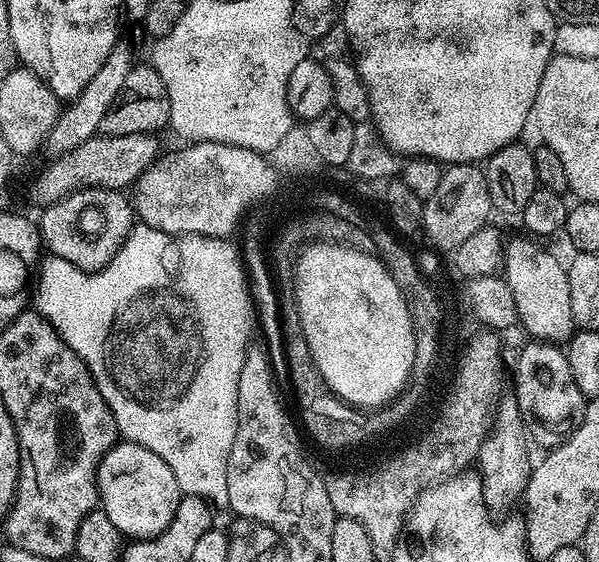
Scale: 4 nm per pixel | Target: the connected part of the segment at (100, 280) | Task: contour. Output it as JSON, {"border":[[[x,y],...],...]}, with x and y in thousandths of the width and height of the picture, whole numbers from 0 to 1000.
{"border":[[[230,397],[217,409],[212,418],[210,429],[200,440],[200,447],[194,447],[194,454],[184,466],[175,472],[167,482],[159,486],[142,486],[127,475],[120,475],[120,468],[114,468],[114,461],[100,461],[88,454],[78,456],[68,466],[67,477],[60,486],[60,512],[53,521],[53,543],[62,557],[73,568],[80,568],[87,575],[90,585],[107,601],[120,625],[127,625],[127,632],[147,653],[147,660],[154,667],[154,674],[160,681],[160,689],[167,696],[167,703],[174,710],[174,717],[180,717],[180,724],[187,731],[187,738],[194,746],[194,760],[200,772],[204,785],[217,785],[222,792],[234,795],[247,795],[247,802],[254,802],[260,810],[267,810],[267,817],[274,817],[274,824],[280,824],[280,831],[287,831],[287,845],[294,845],[294,859],[304,868],[306,879],[321,884],[342,884],[346,891],[356,895],[359,900],[367,902],[381,900],[381,810],[387,802],[387,781],[394,781],[394,753],[397,751],[397,683],[401,681],[401,653],[407,653],[407,639],[414,626],[414,616],[419,612],[417,591],[426,591],[427,585],[427,559],[426,543],[419,534],[417,511],[412,502],[411,480],[406,477],[406,463],[401,456],[401,443],[396,434],[389,436],[389,427],[376,422],[336,422],[334,418],[321,418],[319,422],[309,418],[292,420],[289,415],[275,415],[265,407],[255,407],[245,400]]]}

